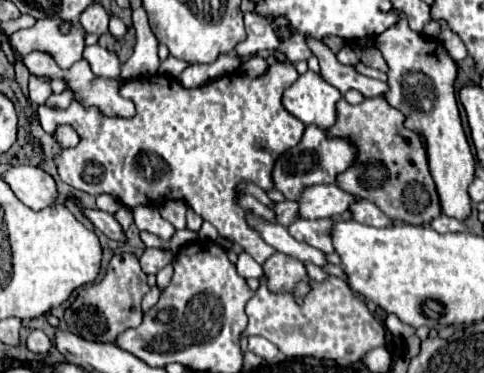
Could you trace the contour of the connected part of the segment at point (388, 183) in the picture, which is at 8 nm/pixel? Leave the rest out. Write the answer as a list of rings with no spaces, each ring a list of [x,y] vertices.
[[[343,98],[337,104],[337,122],[327,130],[329,136],[351,138],[359,146],[357,162],[337,178],[341,190],[377,204],[391,220],[427,226],[441,214],[435,182],[427,168],[427,154],[419,134],[403,126],[405,116],[391,108],[385,98],[365,98],[361,104],[349,104]]]

